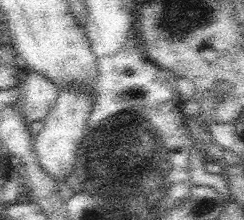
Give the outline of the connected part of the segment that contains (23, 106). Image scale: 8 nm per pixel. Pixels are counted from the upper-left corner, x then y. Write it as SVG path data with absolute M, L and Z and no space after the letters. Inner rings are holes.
M34 70L22 72L16 88L20 90L20 110L28 124L42 120L52 110L60 90L52 80Z

